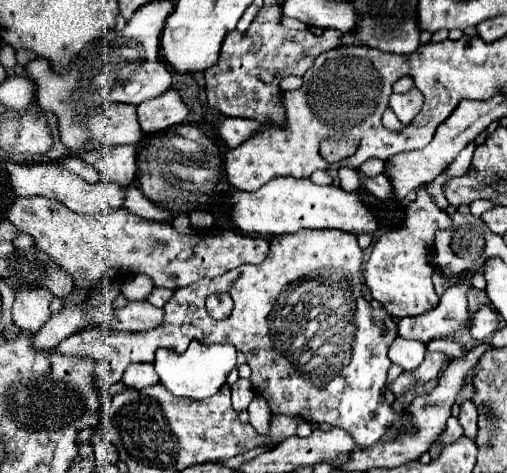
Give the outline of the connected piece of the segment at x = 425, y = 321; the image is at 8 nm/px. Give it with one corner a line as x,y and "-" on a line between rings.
473,273
467,275
467,277
461,277
461,281
457,285
453,285
451,289
445,291
445,295
441,297
439,305
435,311
431,313
423,313
419,317
405,317
400,319
397,323
398,333
403,339
417,339
417,341
431,341
431,339
441,339
441,337
451,337
453,333
457,333
461,327
467,327
467,321
469,321
469,311
467,311
467,299
465,299
465,293
471,289
469,281
471,281

